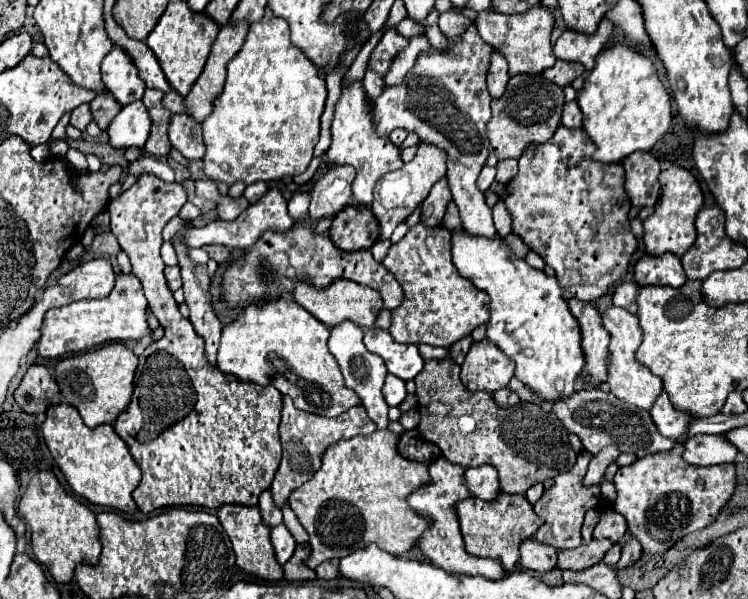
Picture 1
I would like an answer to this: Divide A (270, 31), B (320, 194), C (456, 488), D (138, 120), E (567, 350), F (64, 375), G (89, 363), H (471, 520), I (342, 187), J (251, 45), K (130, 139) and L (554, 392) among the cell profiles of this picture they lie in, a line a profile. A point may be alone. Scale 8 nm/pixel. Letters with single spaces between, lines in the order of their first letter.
A J
B I
C
D K
E L
F G
H

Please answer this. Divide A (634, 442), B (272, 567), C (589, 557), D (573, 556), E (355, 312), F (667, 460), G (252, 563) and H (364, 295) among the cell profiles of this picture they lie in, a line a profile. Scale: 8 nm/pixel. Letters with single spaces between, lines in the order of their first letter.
A
B G
C D
E H
F

